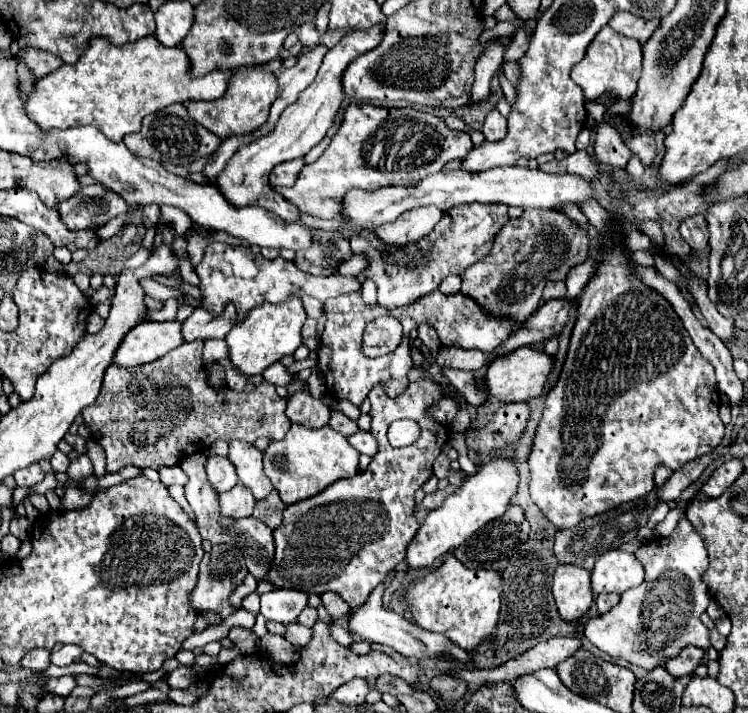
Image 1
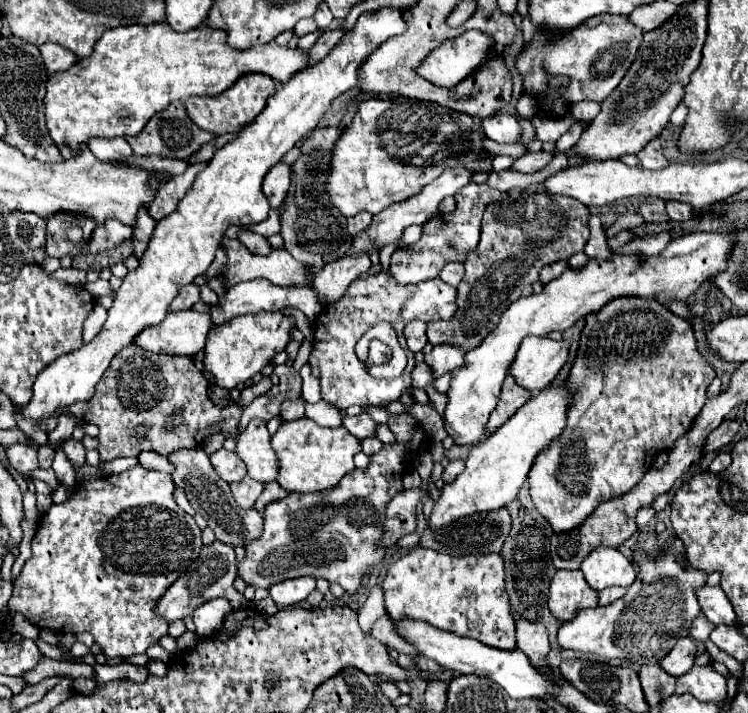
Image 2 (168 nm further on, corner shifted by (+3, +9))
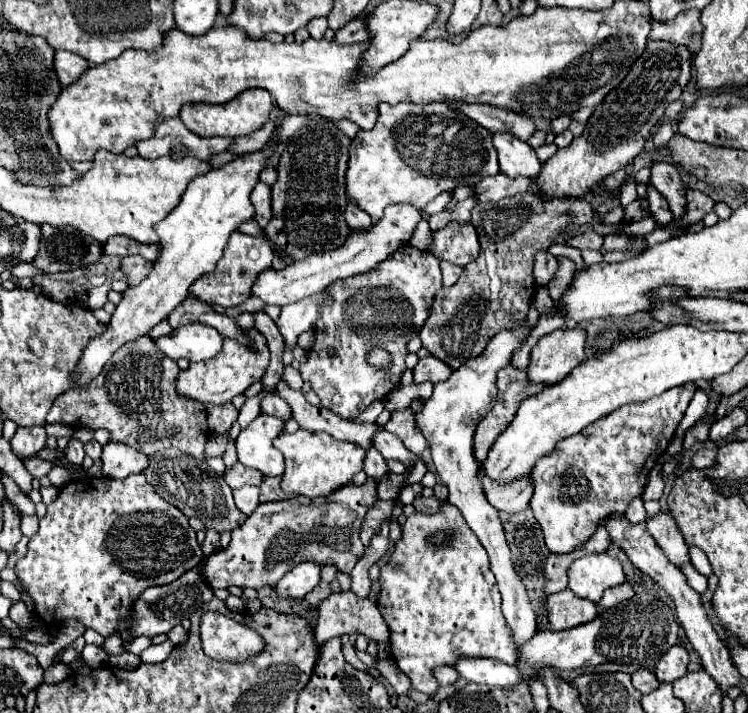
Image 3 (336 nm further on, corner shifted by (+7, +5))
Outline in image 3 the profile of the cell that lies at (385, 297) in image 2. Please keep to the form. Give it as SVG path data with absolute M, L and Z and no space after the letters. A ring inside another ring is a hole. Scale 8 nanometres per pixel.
M403 245L381 261L377 269L345 281L333 281L327 289L329 301L321 305L321 317L315 325L315 345L299 371L303 381L309 381L311 389L319 395L321 407L341 417L357 417L367 405L385 399L399 385L407 369L407 355L399 353L407 353L407 343L429 317L433 297L441 289L441 269L437 257L431 253ZM373 347L383 347L391 353L393 363L387 369L367 363L367 353Z

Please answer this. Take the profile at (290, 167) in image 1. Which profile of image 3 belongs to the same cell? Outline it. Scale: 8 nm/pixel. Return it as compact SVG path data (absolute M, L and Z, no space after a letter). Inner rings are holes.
M259 181L251 191L251 203L255 207L253 221L259 225L259 229L265 229L271 219L271 187Z

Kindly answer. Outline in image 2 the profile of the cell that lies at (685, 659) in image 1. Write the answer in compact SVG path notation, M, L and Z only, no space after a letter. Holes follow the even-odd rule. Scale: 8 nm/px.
M691 637L687 639L681 639L677 641L677 645L671 649L671 653L661 661L661 667L673 675L673 677L681 677L685 675L691 667L693 667L693 661L695 661L695 641Z

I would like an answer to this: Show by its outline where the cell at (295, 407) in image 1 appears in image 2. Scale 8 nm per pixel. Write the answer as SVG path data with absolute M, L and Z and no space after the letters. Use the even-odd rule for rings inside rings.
M299 397L299 399L287 399L283 405L281 405L281 417L283 421L293 421L293 419L301 419L305 417L305 399Z

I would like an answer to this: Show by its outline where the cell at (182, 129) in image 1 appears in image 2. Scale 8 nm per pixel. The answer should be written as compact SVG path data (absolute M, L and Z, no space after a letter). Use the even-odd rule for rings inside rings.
M173 101L165 111L155 113L141 133L125 137L125 141L131 145L131 149L133 149L135 155L159 155L159 157L171 157L171 159L187 159L201 145L209 143L211 139L215 139L215 135L209 133L209 131L199 129L189 119L189 115L187 115L187 111L185 111L185 107L183 107L181 101Z

